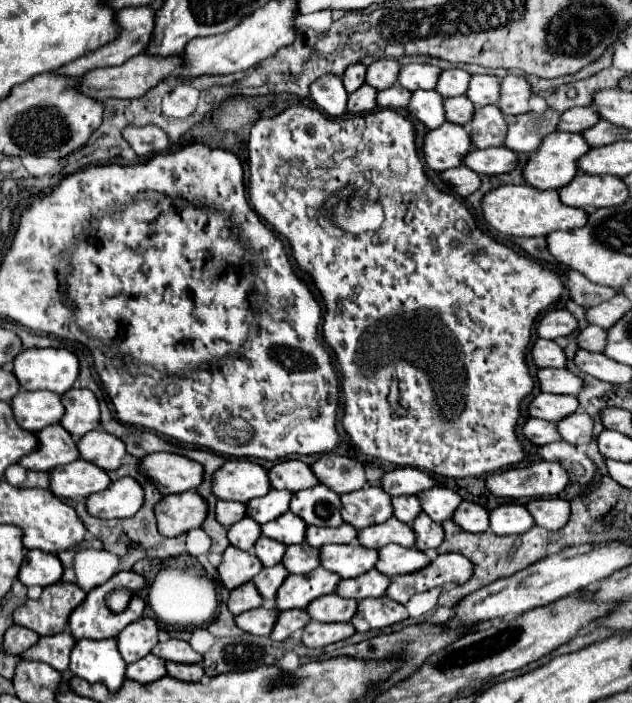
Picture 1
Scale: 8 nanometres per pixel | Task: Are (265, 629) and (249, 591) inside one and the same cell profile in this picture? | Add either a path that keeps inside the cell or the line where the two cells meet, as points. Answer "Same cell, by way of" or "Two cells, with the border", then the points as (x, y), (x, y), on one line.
Two cells, with the border (234, 615), (239, 615), (243, 612), (246, 612), (247, 610), (262, 607)

